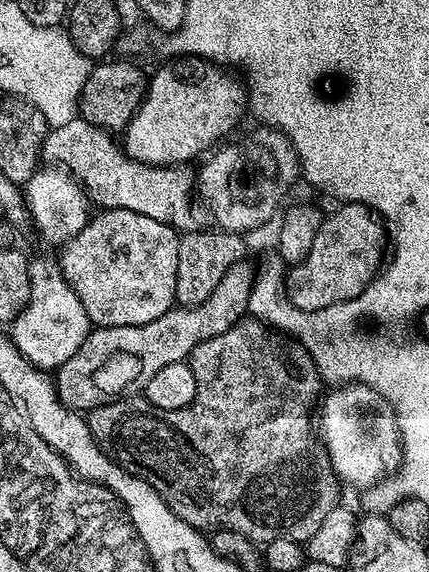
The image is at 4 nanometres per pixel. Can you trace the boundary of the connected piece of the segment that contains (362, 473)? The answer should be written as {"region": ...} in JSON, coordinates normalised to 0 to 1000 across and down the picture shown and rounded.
{"region":[[[816,670],[776,677],[746,696],[744,729],[748,722],[748,771],[758,776],[755,797],[772,815],[788,843],[825,848],[832,858],[848,858],[900,839],[925,825],[937,804],[935,748],[925,743],[925,724],[914,708],[886,694],[865,677]]]}

